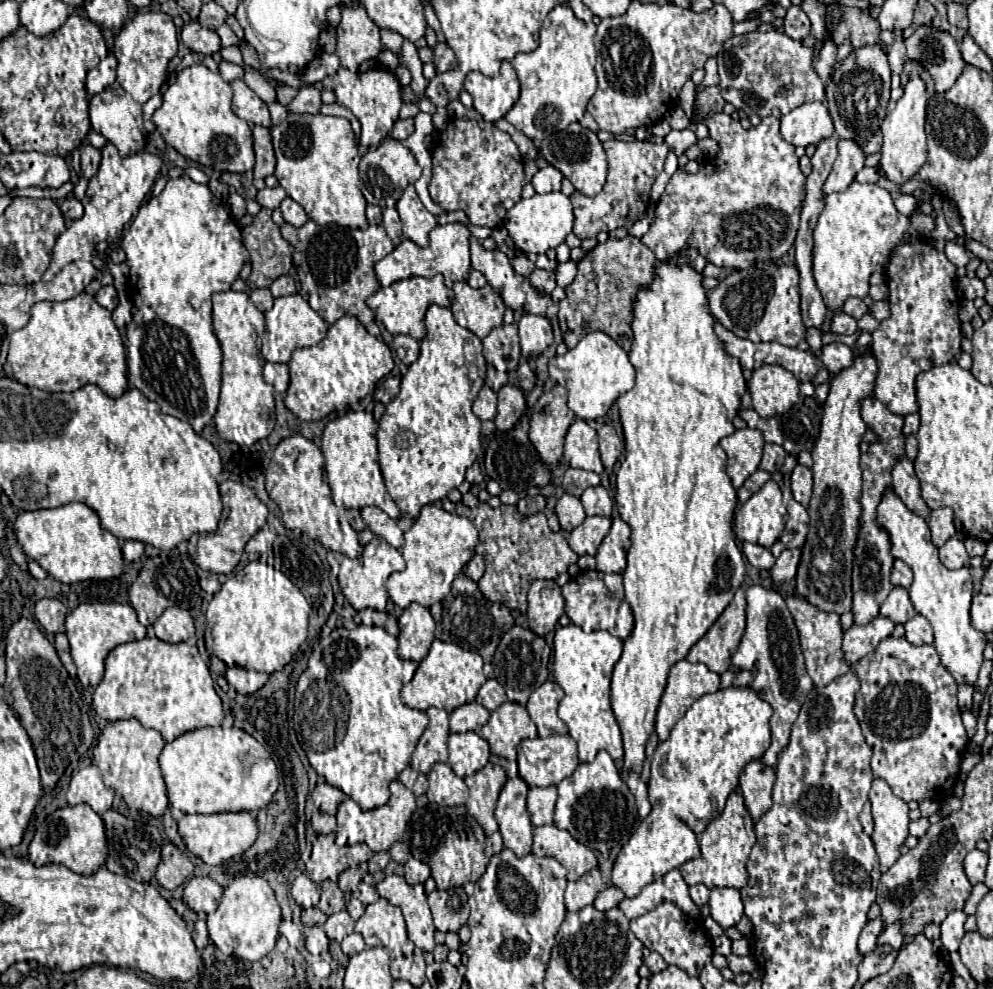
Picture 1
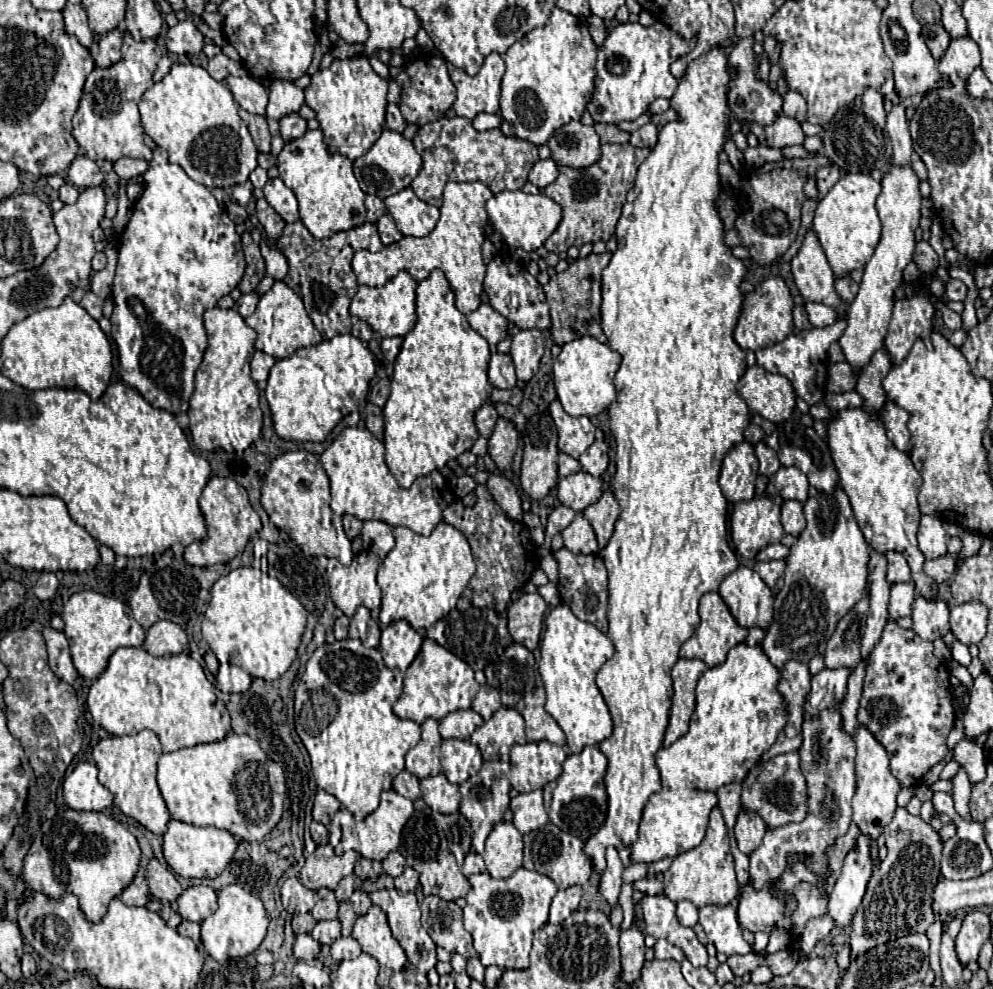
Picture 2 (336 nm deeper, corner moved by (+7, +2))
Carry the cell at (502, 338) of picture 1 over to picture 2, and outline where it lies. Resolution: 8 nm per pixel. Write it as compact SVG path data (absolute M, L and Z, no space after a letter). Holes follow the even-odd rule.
M497 351L491 355L489 381L497 389L513 389L517 385L517 377L515 377L515 367L513 367L511 355L503 355L503 353L497 353Z

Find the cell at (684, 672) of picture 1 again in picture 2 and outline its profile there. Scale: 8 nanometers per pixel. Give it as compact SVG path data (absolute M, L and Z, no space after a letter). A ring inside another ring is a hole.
M679 659L671 669L675 695L663 747L669 747L673 741L687 733L691 713L695 711L695 685L705 671L707 665L699 659Z

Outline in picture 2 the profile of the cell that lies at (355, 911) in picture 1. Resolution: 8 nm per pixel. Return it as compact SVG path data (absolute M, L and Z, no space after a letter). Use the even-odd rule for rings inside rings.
M341 903L341 905L339 905L339 915L337 915L337 919L339 919L341 925L343 925L343 929L341 929L343 937L349 937L351 931L353 931L353 923L355 923L355 919L357 919L355 911L351 909L351 903Z

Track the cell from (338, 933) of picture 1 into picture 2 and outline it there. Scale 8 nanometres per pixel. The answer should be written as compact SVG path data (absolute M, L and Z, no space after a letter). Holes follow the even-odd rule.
M337 919L331 921L319 921L313 931L311 931L313 939L317 939L323 945L331 945L339 935L341 935L341 923Z

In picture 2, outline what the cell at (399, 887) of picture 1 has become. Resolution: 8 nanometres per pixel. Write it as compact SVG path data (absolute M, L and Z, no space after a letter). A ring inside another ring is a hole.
M383 889L383 891L375 891L371 893L371 901L373 905L381 907L389 919L389 927L393 931L393 937L399 941L399 945L403 947L407 959L421 971L421 973L427 973L429 969L435 967L437 963L437 955L435 955L435 943L431 941L431 937L421 929L421 909L419 909L419 903L415 893L405 893L405 895L399 895L395 889Z

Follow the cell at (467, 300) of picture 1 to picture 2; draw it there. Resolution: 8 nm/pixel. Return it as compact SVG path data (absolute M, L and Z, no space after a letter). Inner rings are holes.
M481 303L481 307L475 309L467 319L469 325L489 341L491 349L495 349L495 345L507 337L507 319L487 303Z

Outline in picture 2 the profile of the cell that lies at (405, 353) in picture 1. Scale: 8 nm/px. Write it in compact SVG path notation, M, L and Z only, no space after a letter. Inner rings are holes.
M387 337L387 339L381 341L381 351L387 357L387 361L395 361L395 357L401 349L401 343L403 343L401 337Z

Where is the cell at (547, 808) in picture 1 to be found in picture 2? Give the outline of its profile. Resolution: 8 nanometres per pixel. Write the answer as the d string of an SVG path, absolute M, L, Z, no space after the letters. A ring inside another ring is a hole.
M531 791L531 793L519 793L511 799L511 811L513 811L513 825L519 829L519 833L529 833L539 827L543 827L549 817L543 807L543 791Z

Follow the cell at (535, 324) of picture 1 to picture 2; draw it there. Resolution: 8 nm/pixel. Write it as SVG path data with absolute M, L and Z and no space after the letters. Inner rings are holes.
M521 329L519 333L513 335L511 343L511 357L517 369L517 379L519 381L529 381L537 369L539 361L543 357L543 335L539 329Z

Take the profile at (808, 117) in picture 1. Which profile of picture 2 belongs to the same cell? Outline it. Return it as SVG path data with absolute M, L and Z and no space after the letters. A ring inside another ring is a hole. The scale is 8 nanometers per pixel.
M779 115L777 123L771 123L769 127L751 125L751 131L757 135L761 145L775 147L775 149L801 145L803 139L805 139L805 135L801 131L801 125L795 119L787 117L787 115Z

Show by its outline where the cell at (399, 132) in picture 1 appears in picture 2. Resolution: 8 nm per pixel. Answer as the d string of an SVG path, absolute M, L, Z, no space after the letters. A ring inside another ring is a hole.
M389 103L387 105L387 115L385 115L385 127L391 129L391 131L397 131L397 133L403 133L403 129L407 127L405 125L405 119L399 111L399 107L395 103Z

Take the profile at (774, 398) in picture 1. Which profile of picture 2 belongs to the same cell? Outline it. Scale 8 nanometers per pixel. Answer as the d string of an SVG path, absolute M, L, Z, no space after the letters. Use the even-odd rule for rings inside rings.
M753 365L737 383L737 393L749 409L773 423L783 423L795 409L795 391L787 377L773 375L759 365Z

